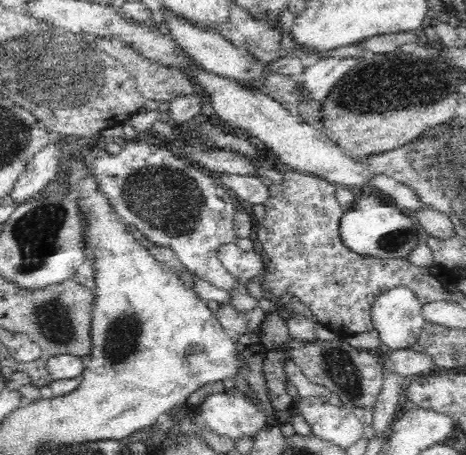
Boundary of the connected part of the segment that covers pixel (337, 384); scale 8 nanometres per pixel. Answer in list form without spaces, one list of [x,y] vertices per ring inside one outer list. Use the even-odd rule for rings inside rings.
[[[295,335],[275,346],[273,350],[266,350],[263,372],[269,398],[275,410],[284,410],[291,404],[292,398],[285,390],[288,381],[283,367],[287,362],[299,366],[302,373],[313,383],[326,386],[336,392],[343,404],[359,404],[359,406],[373,406],[378,392],[384,383],[384,372],[380,365],[380,354],[375,351],[355,348],[346,341],[345,337],[333,340],[301,339]]]

